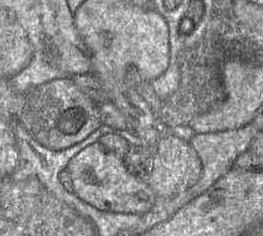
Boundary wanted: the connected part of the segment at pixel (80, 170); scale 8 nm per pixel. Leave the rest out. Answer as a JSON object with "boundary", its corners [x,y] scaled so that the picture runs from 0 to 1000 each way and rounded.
{"boundary":[[[376,597],[289,653],[251,716],[270,742],[281,818],[373,890],[544,911],[593,852],[593,826],[555,758],[490,729],[468,674]]]}

